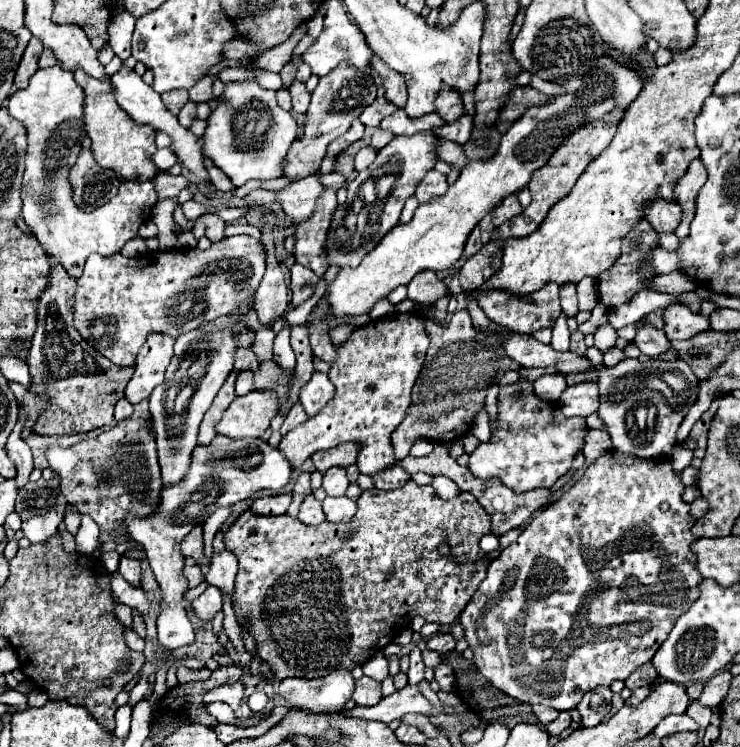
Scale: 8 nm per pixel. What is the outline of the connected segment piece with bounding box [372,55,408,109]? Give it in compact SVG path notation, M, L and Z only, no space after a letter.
M378 55L372 57L372 67L374 67L374 69L382 75L382 79L384 79L386 99L388 99L390 103L394 103L398 109L402 109L408 99L407 86L403 81L403 77L388 67L386 63L382 63Z

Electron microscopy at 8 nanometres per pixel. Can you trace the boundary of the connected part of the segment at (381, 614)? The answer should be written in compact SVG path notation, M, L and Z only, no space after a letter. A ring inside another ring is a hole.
M412 479L394 491L378 491L378 489L370 489L370 491L362 491L360 499L358 499L358 511L356 515L346 521L346 523L330 523L324 521L318 527L304 527L302 521L298 521L298 517L260 517L256 513L252 513L252 509L246 509L236 521L234 525L224 533L224 545L238 557L240 569L236 575L236 617L238 623L244 623L248 627L248 633L256 639L258 643L258 655L270 665L272 673L278 679L286 679L286 677L304 677L304 679L316 679L316 677L324 677L334 669L354 669L360 663L366 663L370 657L374 657L378 653L378 649L382 651L386 645L390 645L402 631L404 631L404 623L406 629L410 627L410 621L420 615L426 621L434 621L440 625L450 625L458 619L458 615L462 613L462 609L466 607L466 603L470 601L470 597L474 595L474 589L478 587L478 583L484 579L484 573L488 571L490 565L490 553L484 553L480 549L480 539L484 535L492 533L492 519L488 517L488 513L484 513L484 507L476 501L476 497L472 497L472 493L460 493L458 497L454 497L452 501L444 501L440 497L436 497L436 491L428 485L428 487L420 487L416 485ZM440 543L447 543L450 548L450 555L442 555L438 551Z

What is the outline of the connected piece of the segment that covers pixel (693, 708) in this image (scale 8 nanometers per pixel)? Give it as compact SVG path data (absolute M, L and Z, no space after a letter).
M698 701L690 703L688 709L686 709L686 715L690 715L702 729L706 729L710 725L710 717L712 717L712 709L704 707L704 705L698 705Z

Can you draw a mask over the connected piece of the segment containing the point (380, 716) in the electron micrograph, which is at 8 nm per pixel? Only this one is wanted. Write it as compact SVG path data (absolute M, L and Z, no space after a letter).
M408 685L390 697L382 697L382 701L374 707L354 707L352 711L344 711L348 717L360 717L370 721L390 723L394 719L402 719L406 713L430 713L428 699L420 693L418 685Z

